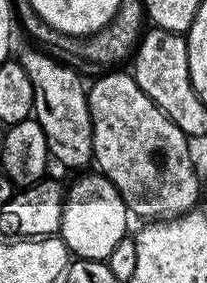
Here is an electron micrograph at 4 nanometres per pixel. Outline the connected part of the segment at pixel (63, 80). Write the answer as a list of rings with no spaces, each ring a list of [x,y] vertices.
[[[26,50],[16,58],[24,68],[24,72],[28,72],[28,80],[32,80],[33,117],[37,118],[38,123],[44,128],[46,147],[50,149],[51,159],[74,170],[73,172],[85,171],[94,161],[92,116],[86,99],[87,87],[84,82],[82,86],[77,72],[72,67],[49,58],[45,54],[47,51],[42,50]]]

